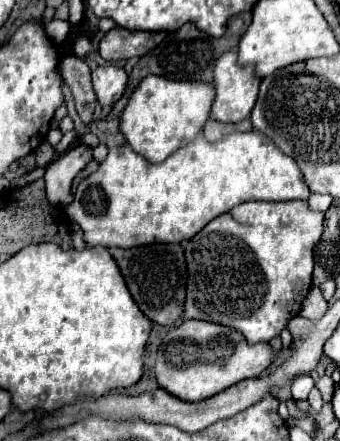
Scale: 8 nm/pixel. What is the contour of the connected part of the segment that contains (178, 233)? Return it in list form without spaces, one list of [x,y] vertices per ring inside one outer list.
[[[248,131],[248,133],[232,133],[232,135],[226,135],[222,137],[220,141],[206,141],[204,137],[198,137],[196,141],[188,143],[186,147],[182,147],[180,151],[172,153],[168,159],[164,159],[162,163],[150,163],[146,161],[144,157],[140,157],[138,153],[132,151],[132,147],[114,147],[108,151],[108,157],[100,163],[98,171],[90,173],[80,185],[78,185],[78,191],[74,195],[74,203],[66,209],[68,215],[82,227],[84,231],[84,241],[88,247],[96,247],[96,245],[104,245],[104,247],[122,247],[122,249],[130,249],[130,247],[140,247],[140,245],[150,245],[150,243],[180,243],[180,241],[188,241],[192,239],[196,233],[200,233],[204,229],[206,223],[210,223],[214,217],[218,217],[220,213],[226,213],[230,211],[232,207],[244,203],[244,201],[250,201],[250,199],[256,199],[256,201],[290,201],[290,199],[308,199],[310,197],[310,191],[304,183],[304,177],[302,177],[302,171],[298,169],[296,161],[288,155],[284,155],[274,143],[272,139],[268,139],[266,135],[260,135],[260,131]]]

